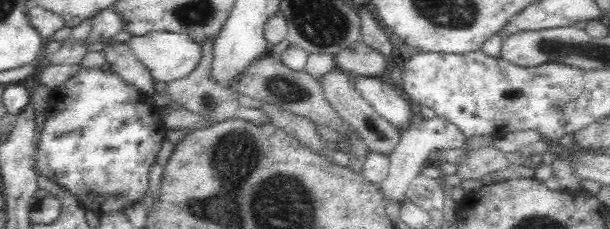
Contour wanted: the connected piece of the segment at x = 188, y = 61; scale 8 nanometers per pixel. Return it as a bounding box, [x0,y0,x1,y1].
[128,31,202,84]

